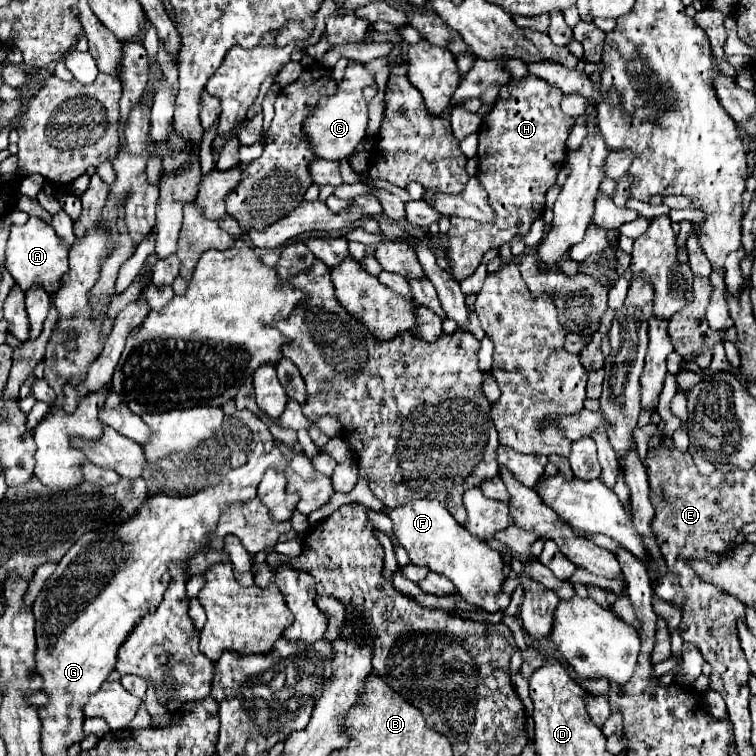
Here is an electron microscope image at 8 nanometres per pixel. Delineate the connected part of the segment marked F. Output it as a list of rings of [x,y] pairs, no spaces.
[[[421,498],[387,510],[387,516],[393,520],[393,534],[407,550],[411,562],[447,576],[457,586],[465,602],[485,608],[487,612],[499,612],[509,604],[509,596],[501,594],[505,578],[501,554],[491,550],[487,542],[473,538],[441,502]]]

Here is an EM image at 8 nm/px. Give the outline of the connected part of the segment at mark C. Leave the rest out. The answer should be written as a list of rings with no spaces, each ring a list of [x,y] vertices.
[[[349,60],[347,72],[343,82],[337,86],[337,92],[333,96],[325,96],[319,104],[313,116],[309,116],[303,124],[303,132],[309,136],[311,144],[315,146],[315,154],[319,158],[329,160],[343,160],[353,154],[353,150],[359,146],[359,142],[367,136],[367,122],[369,122],[369,102],[363,96],[365,86],[375,86],[375,74],[367,64]]]

